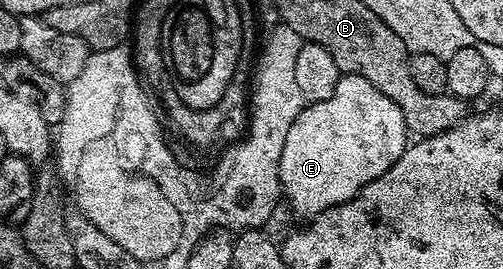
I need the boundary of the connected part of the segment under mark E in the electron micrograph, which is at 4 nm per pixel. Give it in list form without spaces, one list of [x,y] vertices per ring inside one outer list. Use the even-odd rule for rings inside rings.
[[[342,75],[339,85],[335,85],[335,93],[331,93],[331,97],[327,97],[327,101],[319,101],[318,103],[302,106],[299,117],[295,117],[295,125],[291,125],[291,129],[287,133],[287,141],[283,145],[283,157],[280,158],[279,163],[279,177],[281,178],[281,190],[284,198],[287,200],[287,203],[289,199],[290,209],[295,214],[302,215],[302,220],[314,219],[327,209],[338,207],[347,201],[356,199],[368,183],[383,177],[383,173],[387,173],[387,169],[391,169],[391,165],[395,165],[395,161],[399,161],[399,157],[404,153],[406,146],[407,128],[399,105],[395,105],[395,101],[391,101],[391,97],[379,93],[379,89],[375,89],[375,85],[371,85],[371,81],[367,81],[358,75]]]

